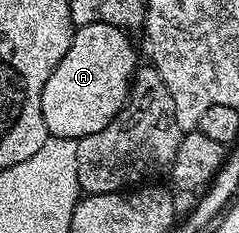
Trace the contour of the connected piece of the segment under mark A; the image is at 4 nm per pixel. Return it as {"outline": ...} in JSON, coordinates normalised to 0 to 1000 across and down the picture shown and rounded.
{"outline":[[[406,94],[364,112],[331,112],[310,133],[310,167],[268,223],[268,258],[234,275],[218,326],[201,326],[201,361],[184,361],[176,399],[176,476],[197,579],[234,592],[331,597],[372,575],[431,558],[485,494],[510,476],[510,455],[544,412],[544,356],[561,305],[586,279],[577,232],[544,185],[548,150],[469,103]]]}

